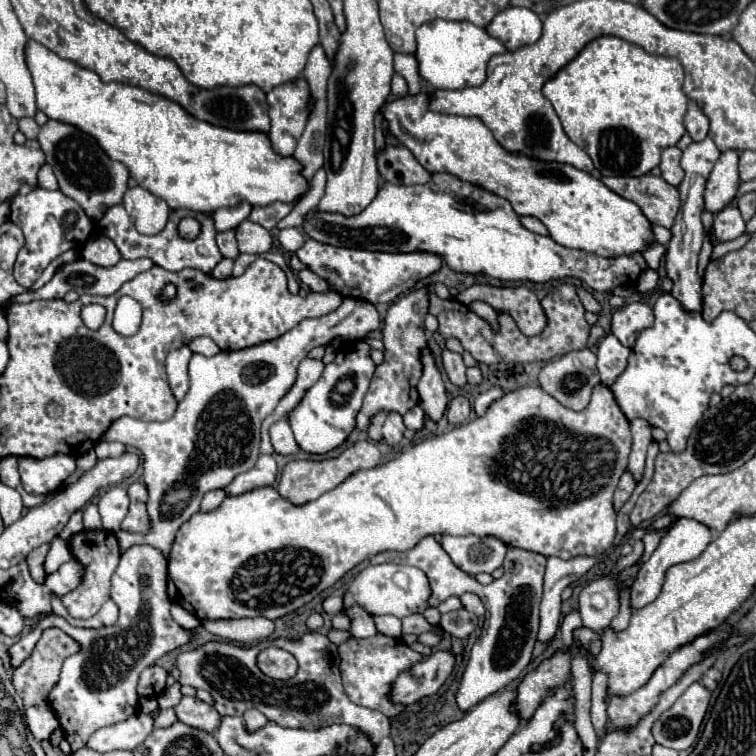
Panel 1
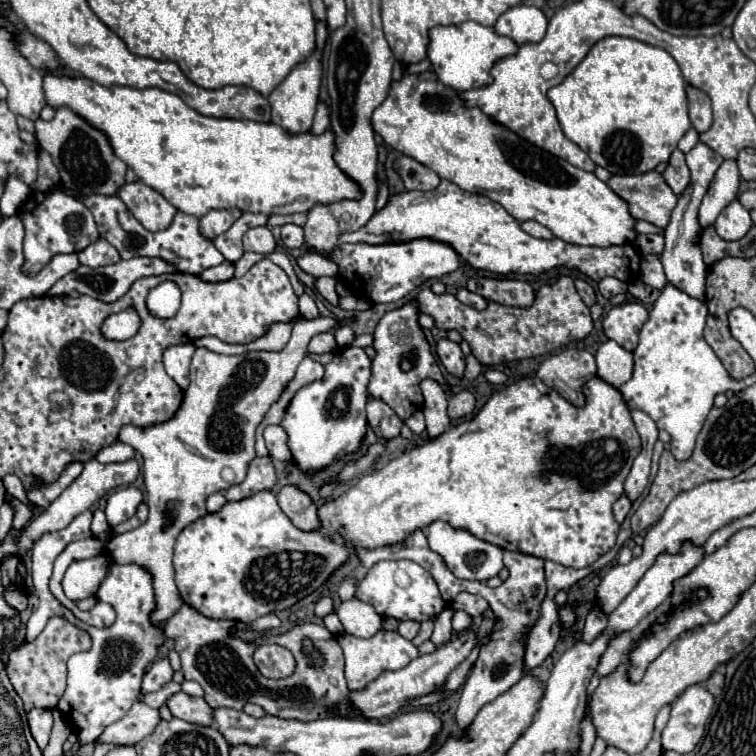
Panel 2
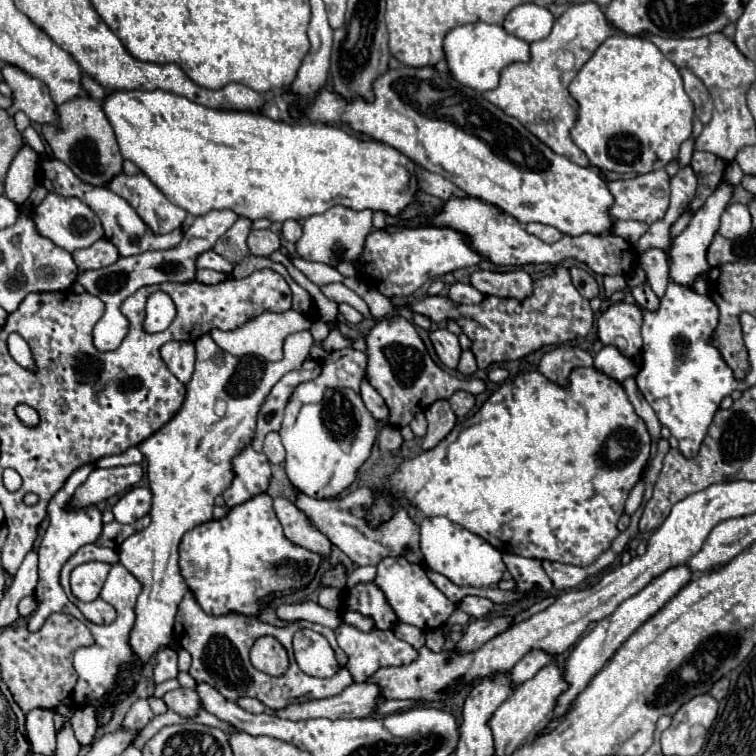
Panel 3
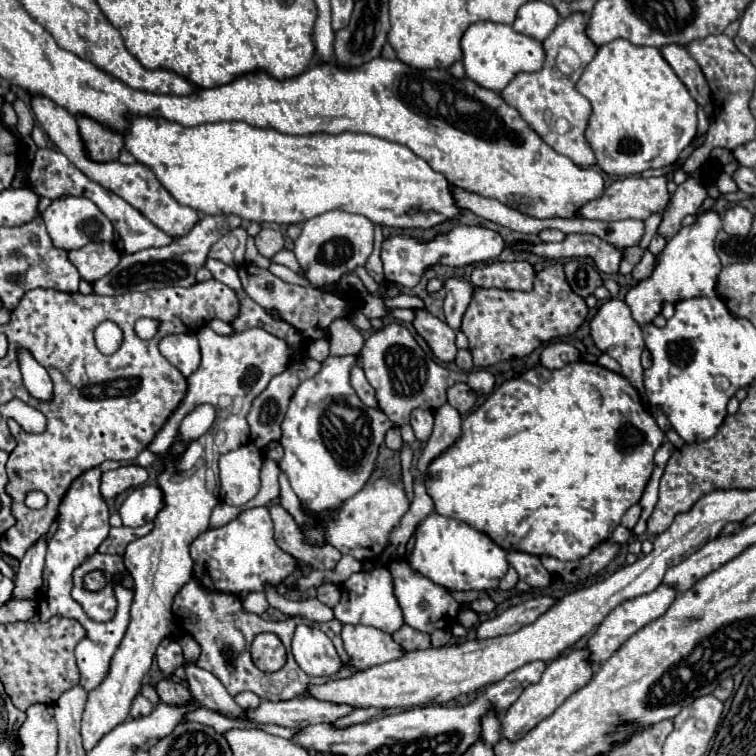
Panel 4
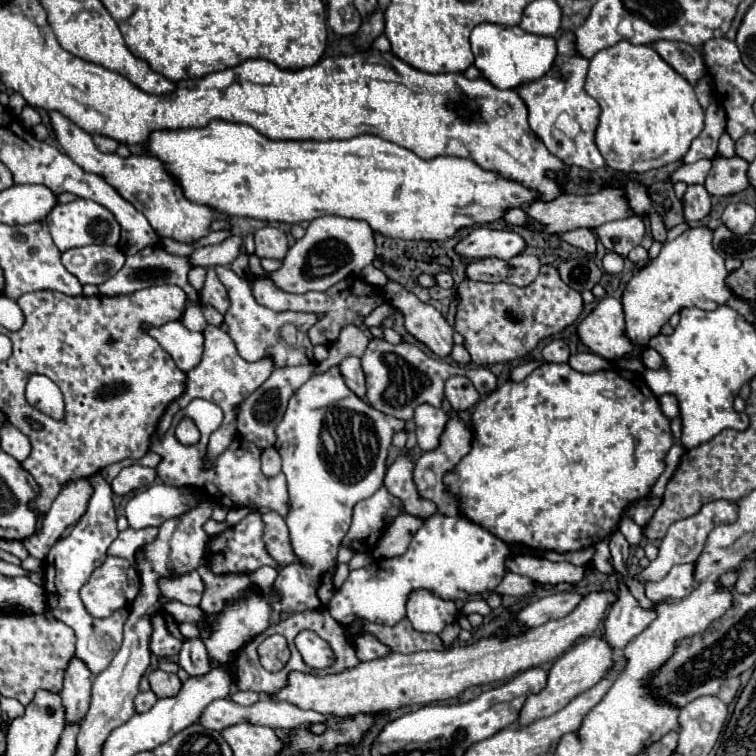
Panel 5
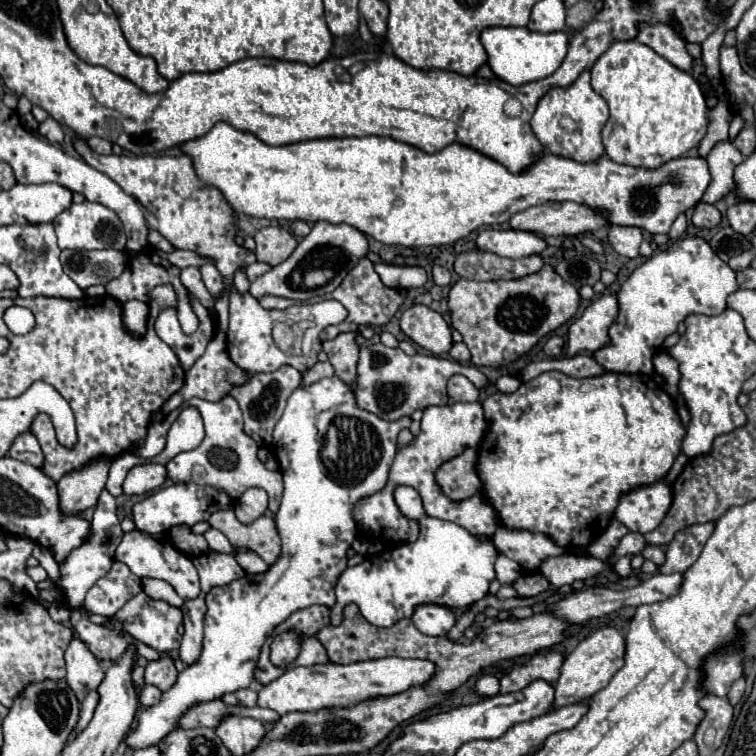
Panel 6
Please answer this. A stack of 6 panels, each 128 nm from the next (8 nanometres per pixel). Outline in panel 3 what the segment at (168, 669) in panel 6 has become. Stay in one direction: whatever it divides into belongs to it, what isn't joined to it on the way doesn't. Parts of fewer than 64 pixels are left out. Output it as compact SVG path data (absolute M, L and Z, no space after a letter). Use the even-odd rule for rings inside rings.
M176 688L172 692L166 692L162 700L170 710L178 712L180 716L194 716L200 710L200 698L190 688Z

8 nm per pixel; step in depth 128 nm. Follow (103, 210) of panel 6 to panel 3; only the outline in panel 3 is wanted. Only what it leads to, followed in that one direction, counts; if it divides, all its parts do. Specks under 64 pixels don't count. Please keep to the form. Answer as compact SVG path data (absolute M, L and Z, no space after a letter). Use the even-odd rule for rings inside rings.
M48 194L44 202L34 210L36 228L42 236L48 236L56 246L74 252L80 248L92 246L96 240L104 238L104 228L100 224L100 218L78 198L66 198L60 194Z

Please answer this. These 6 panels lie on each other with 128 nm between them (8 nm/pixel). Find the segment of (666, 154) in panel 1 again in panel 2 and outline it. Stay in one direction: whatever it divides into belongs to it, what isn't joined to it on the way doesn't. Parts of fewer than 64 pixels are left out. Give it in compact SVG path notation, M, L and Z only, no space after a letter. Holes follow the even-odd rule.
M680 150L672 152L668 168L664 170L664 178L676 196L680 196L690 186L690 170L688 170L688 166L684 162L684 154Z

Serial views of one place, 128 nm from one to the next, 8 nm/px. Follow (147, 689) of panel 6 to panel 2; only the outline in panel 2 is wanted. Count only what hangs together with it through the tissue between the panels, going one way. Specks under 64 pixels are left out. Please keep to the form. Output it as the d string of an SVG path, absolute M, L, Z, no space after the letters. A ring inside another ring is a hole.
M138 700L124 718L118 722L110 724L98 742L112 742L112 744L122 744L122 746L134 746L138 744L144 736L152 734L156 724L160 724L160 714L158 710L150 708L142 700Z

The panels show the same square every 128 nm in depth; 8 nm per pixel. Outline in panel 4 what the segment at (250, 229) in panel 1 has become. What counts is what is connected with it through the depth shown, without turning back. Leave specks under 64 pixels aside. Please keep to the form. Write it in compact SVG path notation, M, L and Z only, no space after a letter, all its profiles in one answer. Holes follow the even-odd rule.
M262 228L254 240L256 240L258 252L266 258L272 258L276 252L280 252L284 248L284 236L272 228Z

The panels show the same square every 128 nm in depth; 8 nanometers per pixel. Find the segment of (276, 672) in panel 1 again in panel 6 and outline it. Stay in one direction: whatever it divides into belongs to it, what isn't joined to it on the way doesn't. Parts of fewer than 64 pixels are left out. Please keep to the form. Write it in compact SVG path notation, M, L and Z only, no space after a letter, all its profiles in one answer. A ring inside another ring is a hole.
M286 630L286 632L278 634L272 642L270 660L280 668L290 666L296 660L296 656L300 654L300 642L302 642L302 634L296 630Z

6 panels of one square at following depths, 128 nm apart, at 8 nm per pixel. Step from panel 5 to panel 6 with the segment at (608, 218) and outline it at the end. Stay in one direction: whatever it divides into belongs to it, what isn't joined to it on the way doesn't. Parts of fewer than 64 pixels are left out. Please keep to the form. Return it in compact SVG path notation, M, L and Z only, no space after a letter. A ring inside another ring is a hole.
M548 202L516 212L508 224L538 236L578 236L602 228L606 220L584 204Z

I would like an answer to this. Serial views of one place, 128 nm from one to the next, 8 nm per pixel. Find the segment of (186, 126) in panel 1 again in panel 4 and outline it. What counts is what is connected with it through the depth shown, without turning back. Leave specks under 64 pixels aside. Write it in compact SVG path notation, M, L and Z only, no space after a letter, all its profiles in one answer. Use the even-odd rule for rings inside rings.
M132 118L130 124L130 132L124 136L124 146L126 150L142 164L150 166L154 170L154 174L158 176L158 180L164 184L164 188L184 206L190 206L202 214L236 214L244 220L250 222L276 222L276 224L298 224L304 220L310 220L318 214L330 212L330 210L344 210L350 214L362 214L366 216L370 222L378 224L378 226L388 226L388 228L434 228L436 224L442 224L446 220L458 218L464 210L456 204L454 194L450 190L450 182L444 174L432 170L432 166L418 158L410 148L396 144L396 142L388 142L382 140L378 136L370 136L370 134L354 134L354 132L344 132L344 134L312 134L312 136L288 136L288 134L280 134L276 130L262 130L262 128L254 128L246 122L212 122L212 124L200 124L194 128L186 128L180 126L176 122L164 120L164 118Z

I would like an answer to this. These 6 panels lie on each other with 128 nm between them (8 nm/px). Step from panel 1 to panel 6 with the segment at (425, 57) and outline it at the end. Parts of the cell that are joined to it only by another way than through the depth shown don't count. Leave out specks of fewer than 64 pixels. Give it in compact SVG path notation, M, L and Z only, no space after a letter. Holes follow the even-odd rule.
M486 28L480 34L480 40L488 52L488 64L494 70L494 74L512 86L552 76L560 68L568 52L566 32L542 34L542 32L532 32L528 28Z

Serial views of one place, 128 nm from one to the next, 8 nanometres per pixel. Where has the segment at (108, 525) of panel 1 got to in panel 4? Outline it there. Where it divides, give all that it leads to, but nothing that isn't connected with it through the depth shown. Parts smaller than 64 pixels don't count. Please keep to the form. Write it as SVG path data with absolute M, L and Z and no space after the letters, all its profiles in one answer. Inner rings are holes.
M140 486L124 500L120 516L124 526L144 526L146 522L152 522L162 508L164 492L158 486Z

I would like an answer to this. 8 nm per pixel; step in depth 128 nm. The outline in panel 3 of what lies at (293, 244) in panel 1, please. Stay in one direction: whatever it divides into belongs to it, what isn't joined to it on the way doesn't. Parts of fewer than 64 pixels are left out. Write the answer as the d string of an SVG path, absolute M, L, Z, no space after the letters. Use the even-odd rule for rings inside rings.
M286 220L286 222L284 222L284 228L282 228L282 236L284 236L288 242L298 242L298 238L302 236L302 226L300 226L300 222L296 222L296 220Z

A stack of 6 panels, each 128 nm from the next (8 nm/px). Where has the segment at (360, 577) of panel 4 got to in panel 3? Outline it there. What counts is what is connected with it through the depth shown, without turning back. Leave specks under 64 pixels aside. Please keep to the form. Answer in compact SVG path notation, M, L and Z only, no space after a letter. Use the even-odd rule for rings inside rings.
M374 582L348 588L344 594L344 610L370 616L378 630L394 630L394 626L398 624L396 612L388 604L384 592Z

